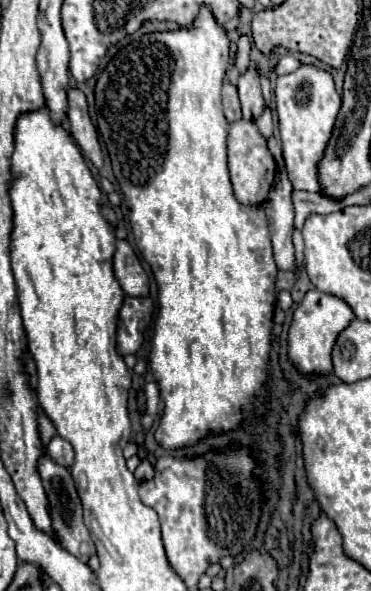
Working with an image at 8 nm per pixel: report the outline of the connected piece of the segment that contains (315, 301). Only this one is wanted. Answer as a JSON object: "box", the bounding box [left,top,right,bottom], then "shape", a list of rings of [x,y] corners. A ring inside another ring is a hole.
{"box":[288,289,354,375],"shape":[[[316,289],[308,291],[304,295],[302,303],[296,307],[294,319],[292,319],[292,325],[288,331],[288,359],[298,369],[298,373],[330,375],[334,371],[332,369],[332,347],[334,347],[340,331],[344,331],[352,319],[354,319],[354,313],[342,299],[320,293]]]}

